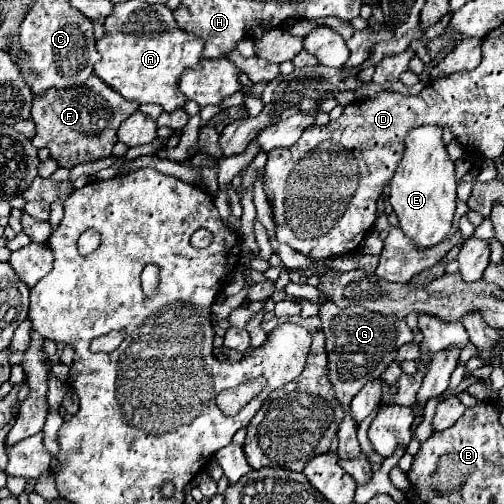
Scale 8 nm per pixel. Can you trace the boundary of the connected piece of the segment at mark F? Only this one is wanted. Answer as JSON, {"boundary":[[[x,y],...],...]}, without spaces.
{"boundary":[[[91,75],[81,87],[73,87],[73,91],[49,91],[49,95],[43,95],[41,99],[35,97],[31,119],[37,127],[37,135],[33,137],[33,145],[39,149],[47,147],[51,151],[51,159],[65,169],[111,157],[119,125],[137,109],[137,101],[123,99],[109,85]]]}

